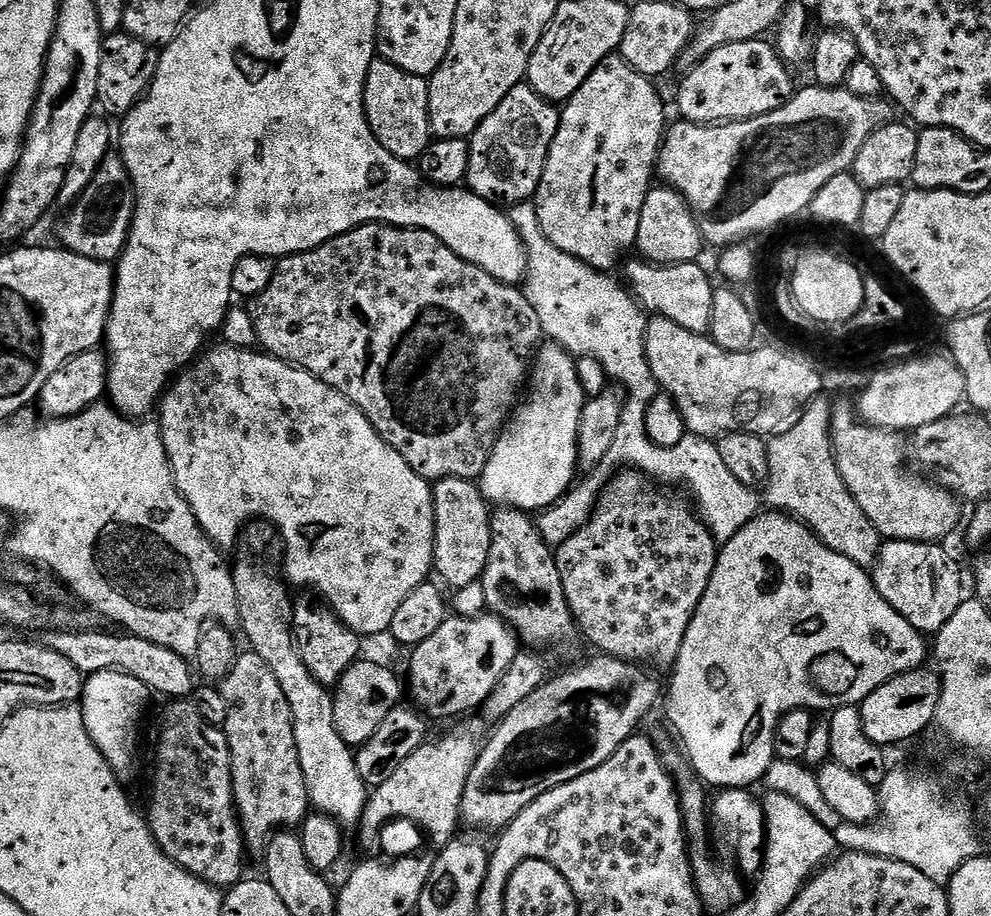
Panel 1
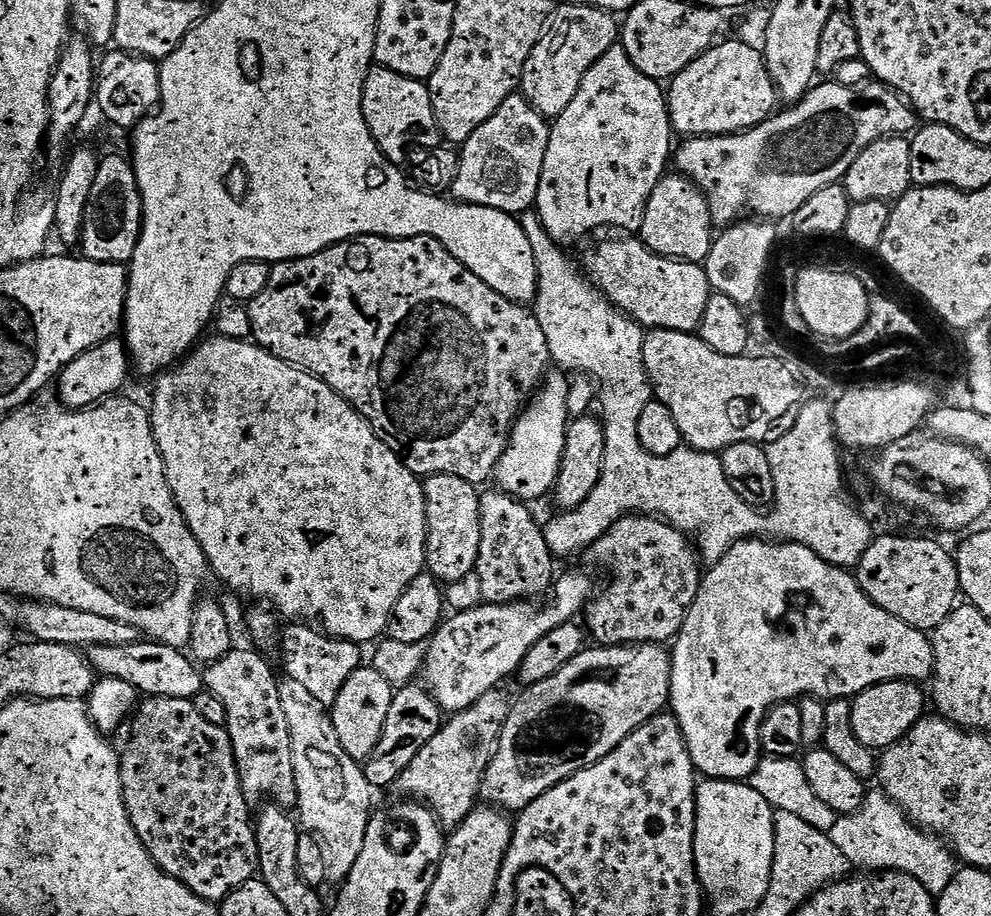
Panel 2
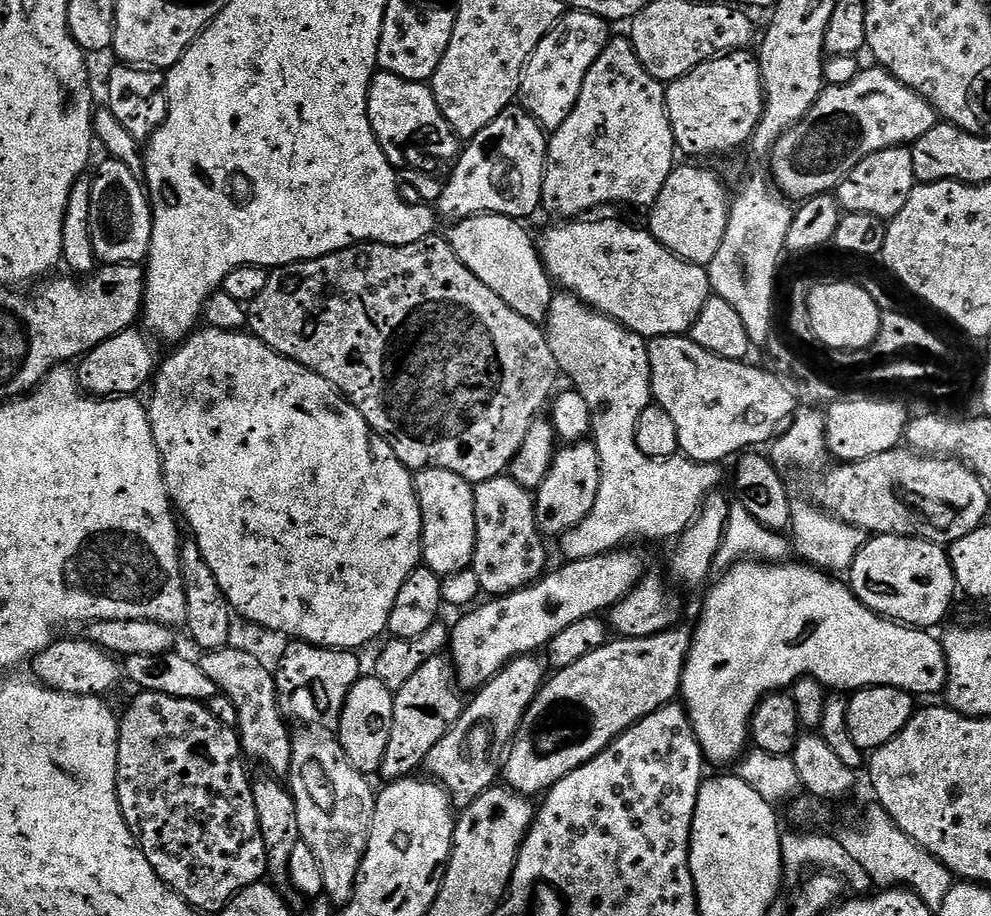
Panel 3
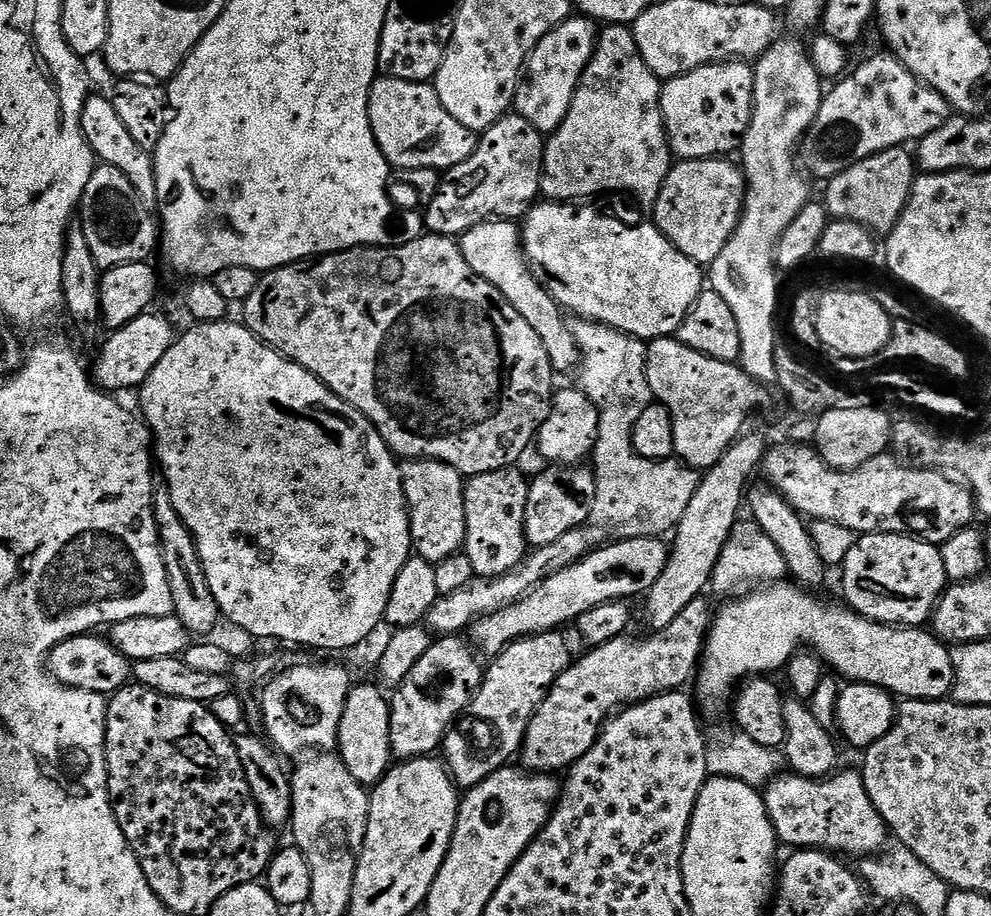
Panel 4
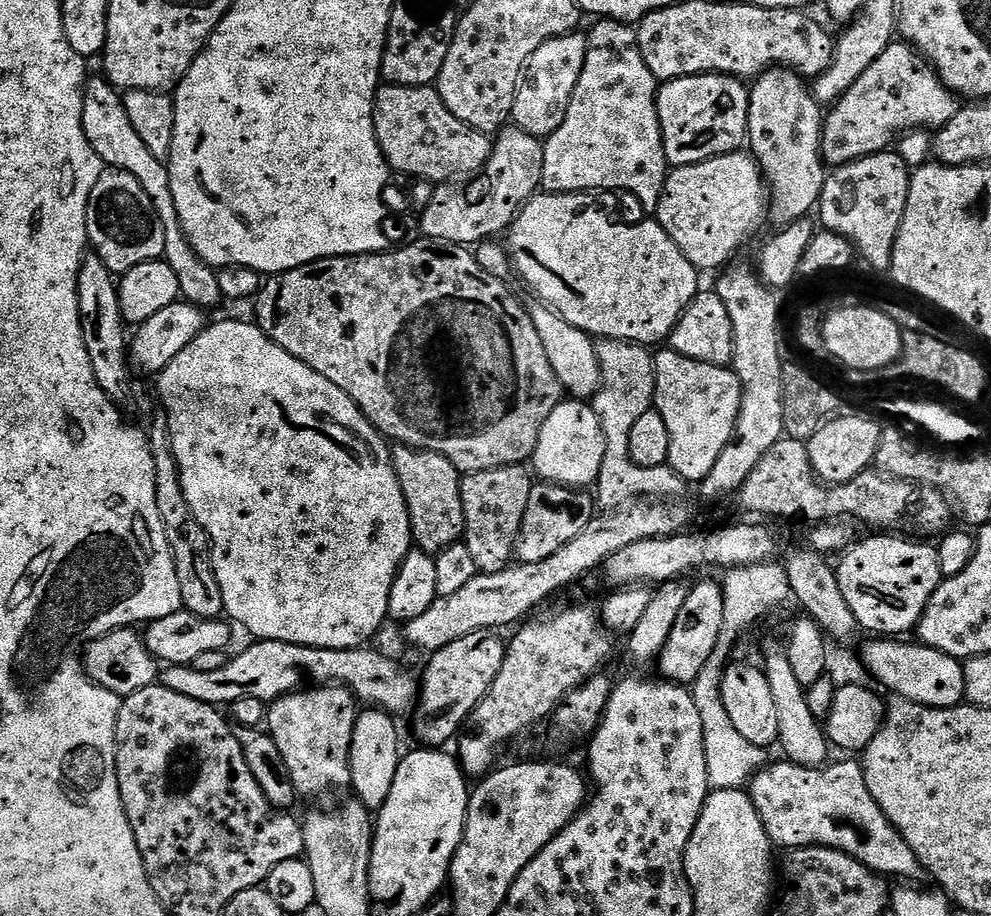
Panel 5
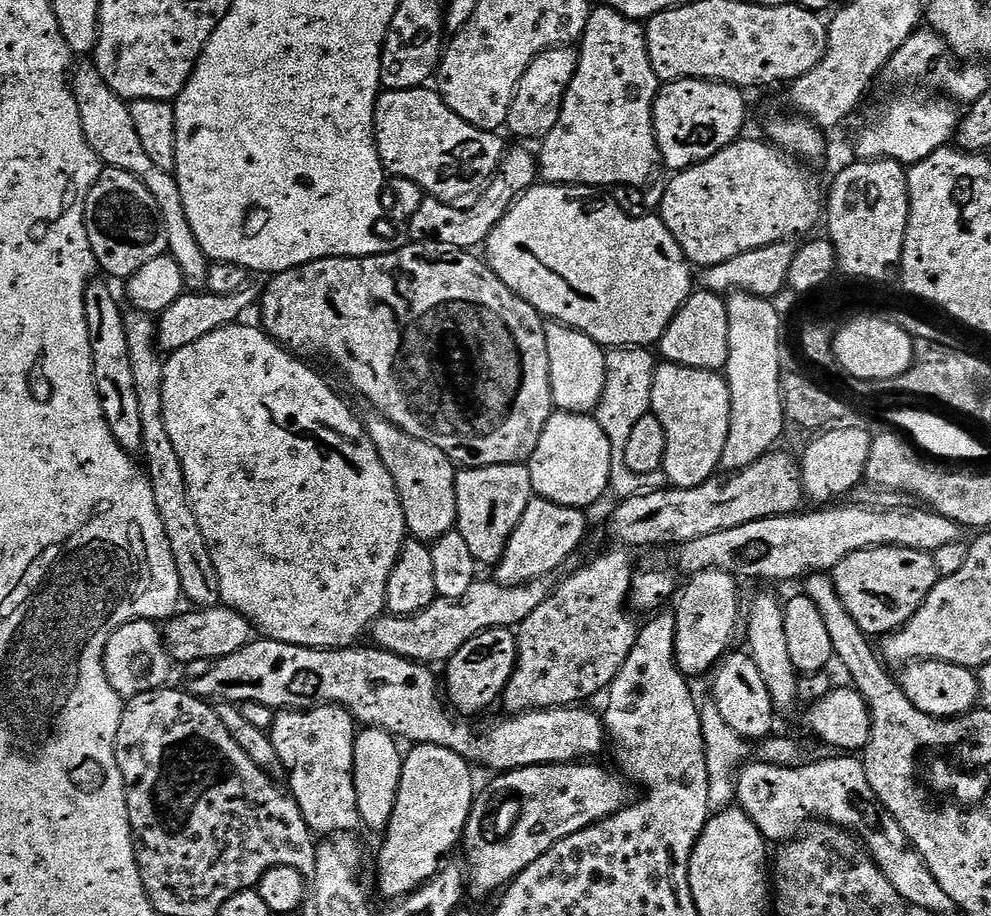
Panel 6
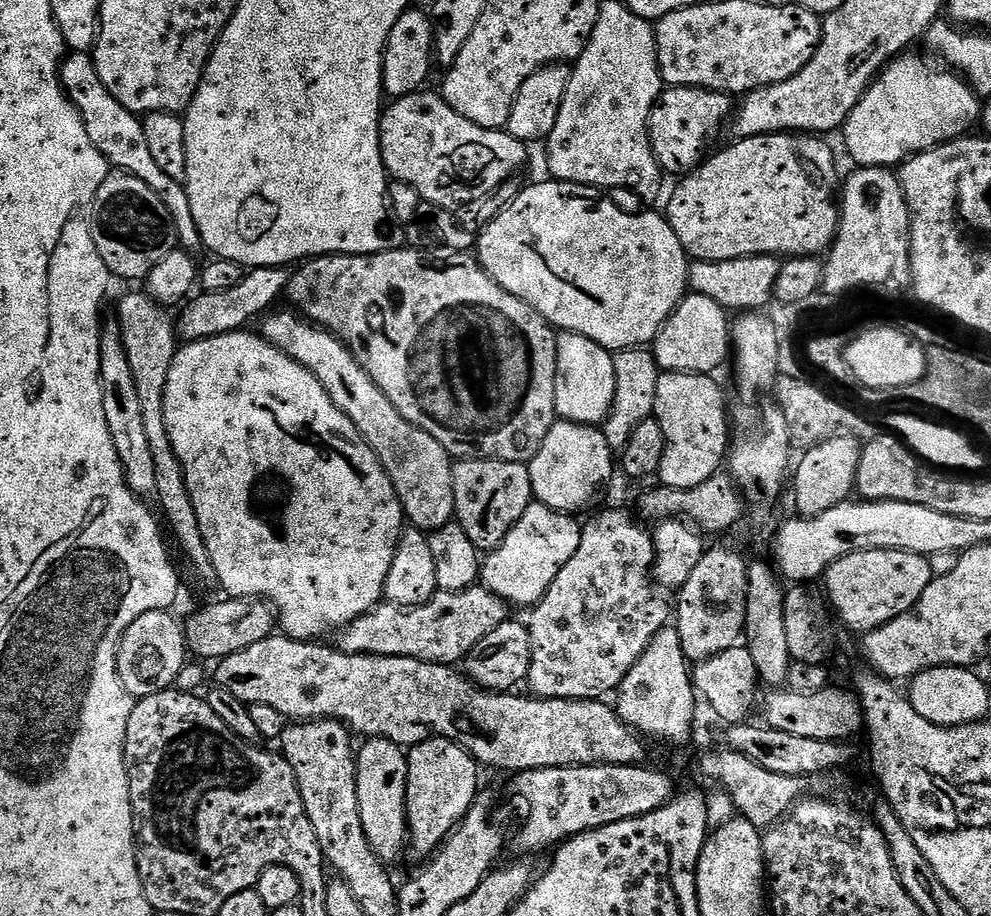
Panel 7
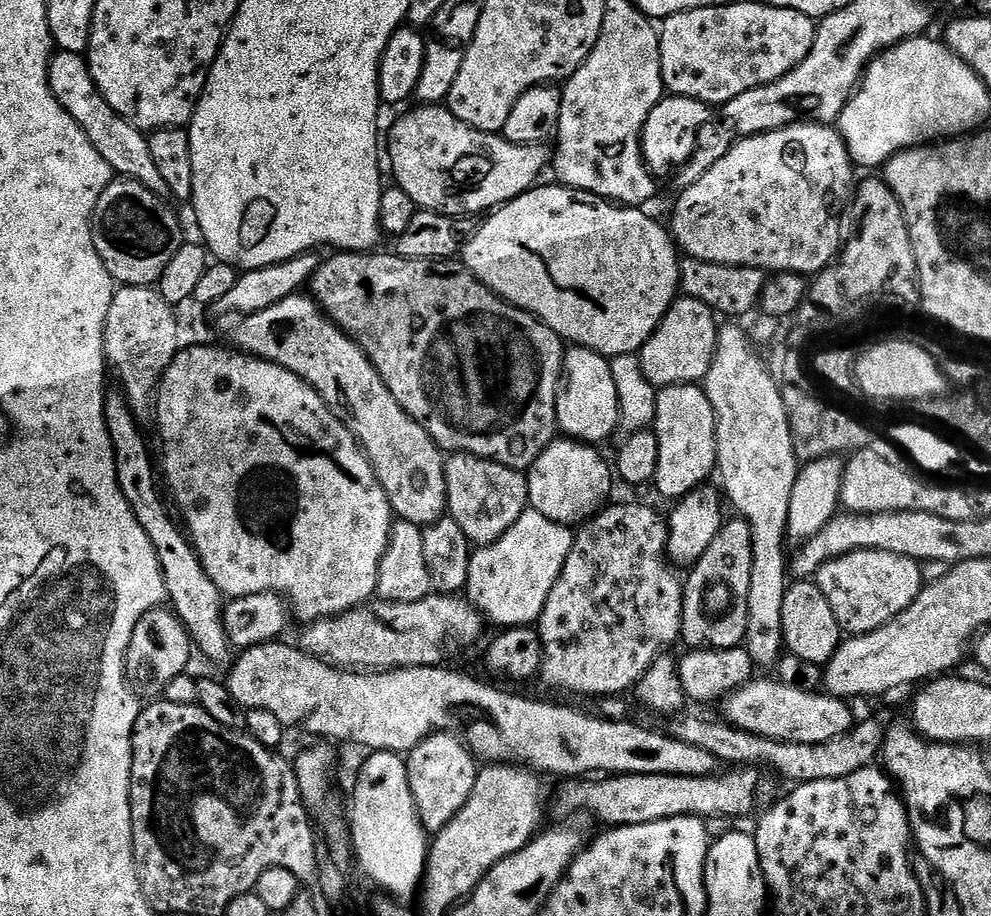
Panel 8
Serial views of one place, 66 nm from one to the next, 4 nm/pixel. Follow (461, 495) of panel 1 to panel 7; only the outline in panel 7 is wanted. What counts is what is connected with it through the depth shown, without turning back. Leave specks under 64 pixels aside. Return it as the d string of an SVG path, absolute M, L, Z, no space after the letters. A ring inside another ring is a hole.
M273 311L263 317L263 338L306 366L306 370L322 382L334 406L338 406L338 410L342 410L346 418L358 426L362 438L372 447L384 467L384 473L390 478L400 499L405 521L425 534L437 532L442 526L453 523L456 515L452 482L454 460L442 442L438 442L438 438L430 438L426 430L418 430L418 426L406 422L406 418L394 410L394 404L382 394L382 390L378 390L378 386L374 386L370 376L352 356L352 351L337 336L305 320L295 311L287 311Z

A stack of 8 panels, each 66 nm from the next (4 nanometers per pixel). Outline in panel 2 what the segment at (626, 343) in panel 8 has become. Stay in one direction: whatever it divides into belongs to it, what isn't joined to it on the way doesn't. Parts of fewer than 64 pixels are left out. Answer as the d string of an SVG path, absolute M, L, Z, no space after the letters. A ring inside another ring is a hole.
M620 238L624 240L604 240L592 253L588 256L588 268L586 264L586 272L589 277L598 285L601 292L616 305L621 308L626 315L640 323L640 327L645 330L654 328L665 328L666 330L674 330L675 332L691 332L695 333L699 329L702 322L702 314L706 314L706 302L712 297L712 285L708 282L708 276L705 274L703 267L698 264L688 264L684 260L668 260L664 256L654 254L648 249L644 241L639 238Z

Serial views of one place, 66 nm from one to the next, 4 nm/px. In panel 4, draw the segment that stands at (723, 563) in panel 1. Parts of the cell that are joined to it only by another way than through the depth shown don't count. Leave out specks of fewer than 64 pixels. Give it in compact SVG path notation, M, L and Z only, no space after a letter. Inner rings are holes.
M777 582L749 594L741 595L736 600L715 613L712 628L704 644L704 655L700 657L698 675L694 680L695 695L703 715L720 716L724 707L731 705L734 693L741 682L753 678L764 678L787 669L789 660L801 651L811 650L832 668L837 677L858 684L873 684L892 693L893 697L904 700L943 700L951 697L954 678L952 653L949 645L923 627L893 627L891 624L877 624L847 606L839 608L836 604L822 602L819 595L809 589L801 588L795 582Z

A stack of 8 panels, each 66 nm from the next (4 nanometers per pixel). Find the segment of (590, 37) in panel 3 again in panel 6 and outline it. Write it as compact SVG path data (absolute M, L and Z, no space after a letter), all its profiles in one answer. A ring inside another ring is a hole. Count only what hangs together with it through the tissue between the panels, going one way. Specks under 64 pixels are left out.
M561 46L559 48L548 48L542 54L538 54L534 58L534 62L530 62L526 74L522 74L522 82L518 82L518 90L514 102L510 106L510 114L506 125L507 131L512 131L520 139L517 141L543 141L544 137L550 134L550 130L554 130L554 126L558 126L558 118L562 114L562 102L566 98L566 90L570 86L570 82L574 82L574 74L578 70L579 61L580 54L575 47Z

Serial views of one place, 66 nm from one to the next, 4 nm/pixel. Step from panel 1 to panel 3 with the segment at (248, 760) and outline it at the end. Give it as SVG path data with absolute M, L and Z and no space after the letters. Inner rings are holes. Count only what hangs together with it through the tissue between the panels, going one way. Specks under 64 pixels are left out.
M230 647L204 652L201 657L198 663L202 672L216 684L223 695L230 698L230 702L234 702L238 710L236 728L243 755L249 761L257 760L265 764L268 767L265 769L273 773L287 773L292 761L293 733L288 732L289 723L280 711L280 693L276 689L275 673L264 668L262 663L247 652Z

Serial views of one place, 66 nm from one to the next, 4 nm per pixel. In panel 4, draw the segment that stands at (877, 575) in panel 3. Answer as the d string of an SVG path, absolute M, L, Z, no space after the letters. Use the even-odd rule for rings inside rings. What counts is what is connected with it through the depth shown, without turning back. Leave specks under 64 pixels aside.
M881 532L861 535L846 554L842 571L847 607L877 624L905 628L927 625L950 584L939 547L915 536Z

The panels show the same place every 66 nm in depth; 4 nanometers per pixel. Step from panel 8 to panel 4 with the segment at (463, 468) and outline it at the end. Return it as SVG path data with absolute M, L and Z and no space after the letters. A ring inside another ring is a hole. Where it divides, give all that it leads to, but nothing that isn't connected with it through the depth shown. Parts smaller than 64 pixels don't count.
M513 466L467 477L464 486L467 528L462 552L470 558L476 578L494 580L505 576L519 567L524 557L529 555L530 545L524 527L530 480L520 470Z

